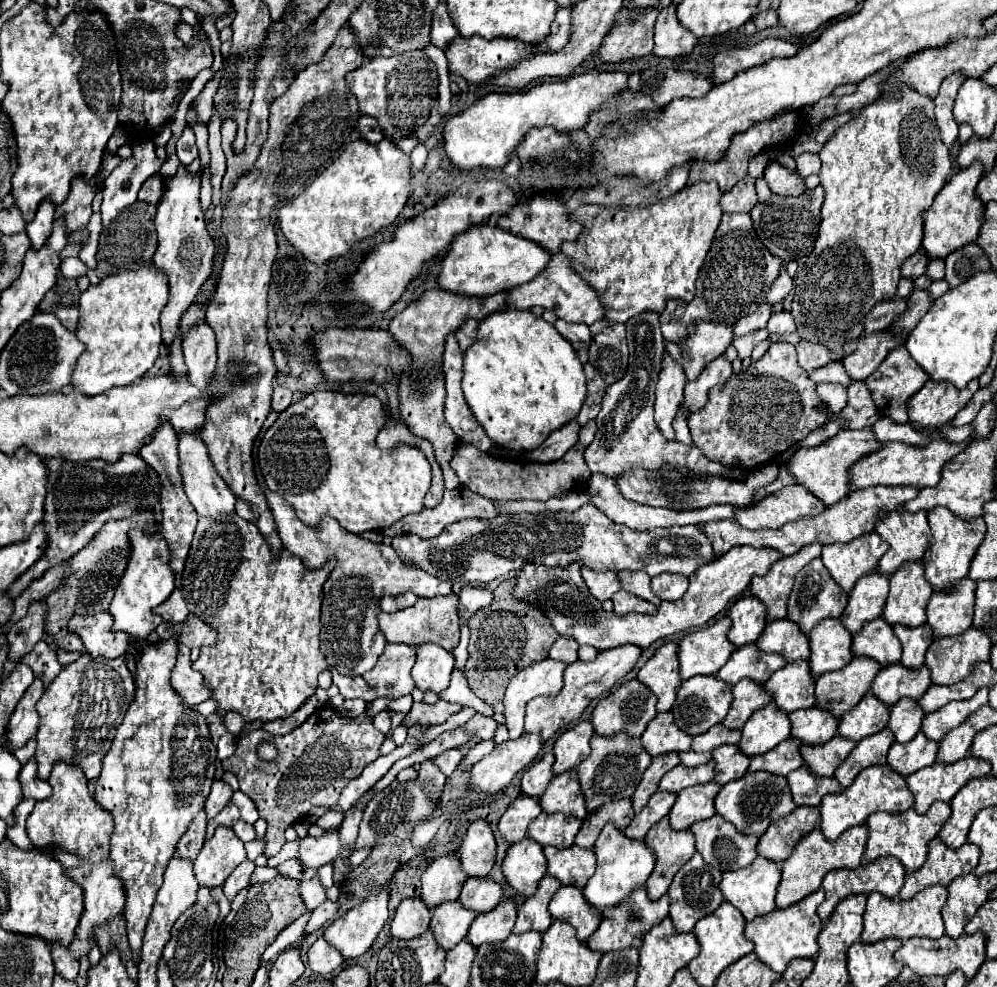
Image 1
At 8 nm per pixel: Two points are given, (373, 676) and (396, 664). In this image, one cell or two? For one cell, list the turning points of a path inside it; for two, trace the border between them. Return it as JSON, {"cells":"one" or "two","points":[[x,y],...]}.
{"cells":"one","points":[[378,676]]}

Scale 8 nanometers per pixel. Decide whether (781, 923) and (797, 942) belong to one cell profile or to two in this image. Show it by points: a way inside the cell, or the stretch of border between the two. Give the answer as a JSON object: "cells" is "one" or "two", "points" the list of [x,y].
{"cells":"one","points":[[789,933]]}

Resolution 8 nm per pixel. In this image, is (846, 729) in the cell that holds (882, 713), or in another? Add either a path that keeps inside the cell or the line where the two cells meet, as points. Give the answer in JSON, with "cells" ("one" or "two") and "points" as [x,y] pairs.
{"cells":"one","points":[[856,732]]}

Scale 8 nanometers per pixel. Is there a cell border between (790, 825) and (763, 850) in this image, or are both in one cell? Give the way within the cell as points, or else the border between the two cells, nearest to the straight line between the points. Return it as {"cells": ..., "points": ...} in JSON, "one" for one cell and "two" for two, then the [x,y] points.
{"cells":"one","points":[[779,842]]}

